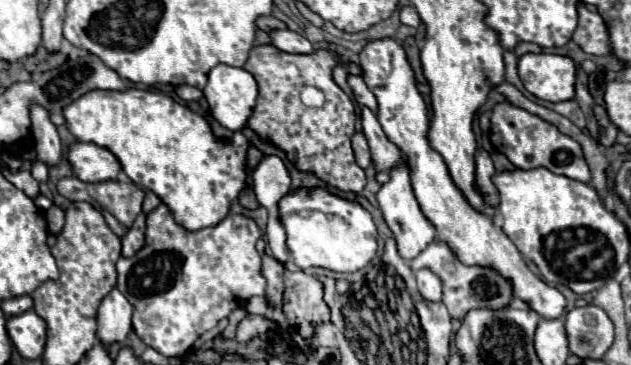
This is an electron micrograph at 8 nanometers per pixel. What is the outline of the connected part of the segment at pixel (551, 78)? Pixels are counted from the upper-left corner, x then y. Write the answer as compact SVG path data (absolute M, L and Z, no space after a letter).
M525 54L519 58L519 76L523 86L547 102L575 98L577 62L559 54Z

